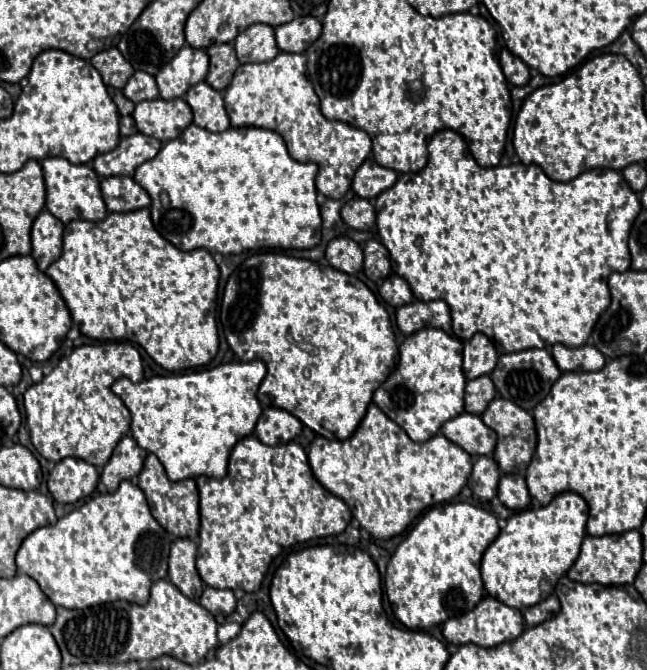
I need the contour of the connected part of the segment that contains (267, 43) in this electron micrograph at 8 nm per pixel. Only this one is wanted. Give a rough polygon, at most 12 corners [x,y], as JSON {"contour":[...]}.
{"contour":[[250,25],[234,39],[240,63],[278,55],[274,27]]}

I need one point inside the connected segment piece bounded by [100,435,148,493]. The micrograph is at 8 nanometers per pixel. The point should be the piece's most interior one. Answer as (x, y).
(128, 457)

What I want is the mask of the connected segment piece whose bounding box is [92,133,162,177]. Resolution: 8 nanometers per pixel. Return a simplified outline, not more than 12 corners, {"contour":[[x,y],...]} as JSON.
{"contour":[[136,133],[92,165],[100,177],[132,177],[162,143]]}

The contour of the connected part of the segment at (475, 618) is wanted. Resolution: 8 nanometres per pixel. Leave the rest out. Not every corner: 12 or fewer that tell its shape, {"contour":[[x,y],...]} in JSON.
{"contour":[[484,597],[442,627],[454,645],[494,647],[524,631],[518,609]]}

